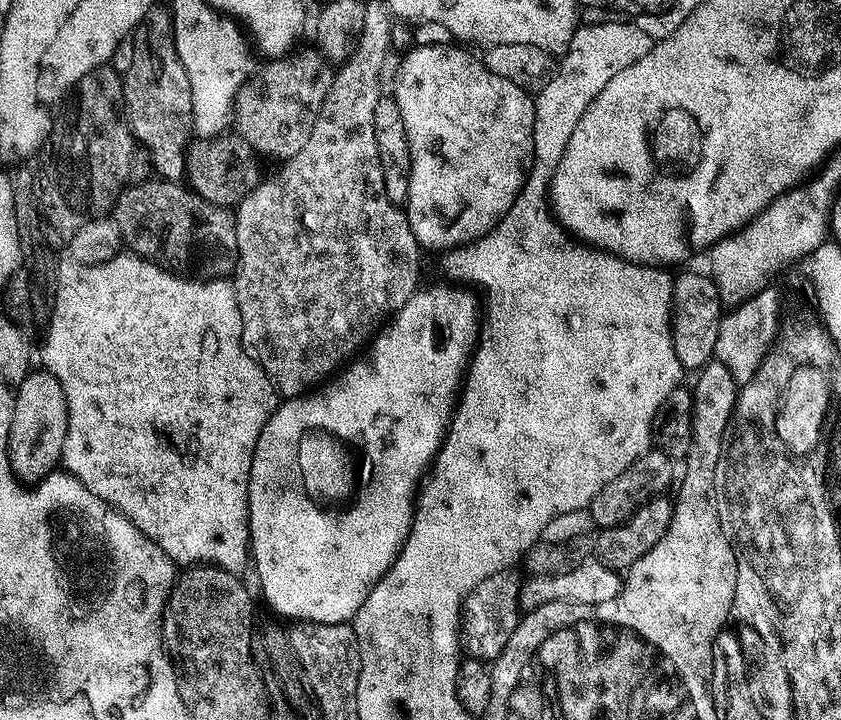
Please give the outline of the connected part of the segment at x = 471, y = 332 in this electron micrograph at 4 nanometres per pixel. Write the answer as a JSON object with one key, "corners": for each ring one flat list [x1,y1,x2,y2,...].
{"corners":[[443,283,436,284,433,288,421,287,414,292,413,296,396,309,391,319,373,335,366,350,361,351,347,365,348,372,341,371,335,378,329,379,323,386,317,387,307,394,293,396,277,403,276,412,268,419,266,426,262,426,262,434,258,434,258,446,254,446,254,458,250,462,250,476,248,478,250,560,254,568,256,564,256,576,260,579,260,588,264,591,265,602,278,615,289,616,292,622,349,623,355,616,358,606,362,606,362,602,366,602,366,594,370,594,373,586,386,575,396,560,396,555,400,552,400,548,408,536,408,531,412,528,414,501,418,495,422,477,429,471,441,444,444,443,444,433,448,431,448,421,451,420,452,413,457,407,458,393,482,327,478,308,476,312,476,300,468,293,471,291,464,286]]}

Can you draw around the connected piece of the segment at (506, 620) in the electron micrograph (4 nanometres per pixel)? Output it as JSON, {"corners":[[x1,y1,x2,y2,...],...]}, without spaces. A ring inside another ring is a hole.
{"corners":[[505,570,482,578,474,590,470,590,460,607,460,636,462,648,473,660,481,662,495,661,502,654,510,634,514,634,522,609,520,606,520,585,522,576,519,571]]}

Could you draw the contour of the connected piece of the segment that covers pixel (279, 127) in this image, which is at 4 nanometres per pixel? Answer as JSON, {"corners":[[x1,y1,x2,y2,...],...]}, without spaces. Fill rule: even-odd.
{"corners":[[315,46,302,48,289,55,269,59,265,63,268,65,261,72,259,69,238,90,236,103,232,105,235,131,252,147,253,152,261,157,273,156,276,162,290,159,294,154,298,154,298,150,302,150,302,146,306,146,306,141,310,139,310,130,314,130,314,122,320,116,322,102,332,85,334,68,324,53]]}

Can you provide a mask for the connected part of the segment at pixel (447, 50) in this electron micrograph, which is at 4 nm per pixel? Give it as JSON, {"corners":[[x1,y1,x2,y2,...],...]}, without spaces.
{"corners":[[447,43,410,49,400,60,394,89,402,126,406,126,406,142,410,142,412,169,406,215,424,250,451,250,491,232,518,198,532,155,535,99,514,82,490,74,483,59,475,60,467,47]]}

